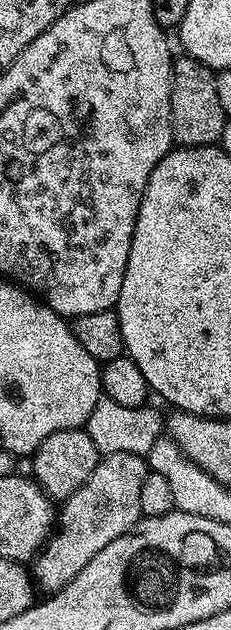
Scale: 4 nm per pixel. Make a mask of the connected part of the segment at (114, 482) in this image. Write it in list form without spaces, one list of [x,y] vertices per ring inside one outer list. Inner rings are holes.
[[[117,452],[100,457],[93,476],[73,496],[62,499],[57,510],[57,529],[33,559],[33,581],[40,591],[54,592],[69,584],[105,544],[113,544],[117,536],[125,536],[137,525],[141,517],[141,483],[147,473],[148,459],[144,455]]]

